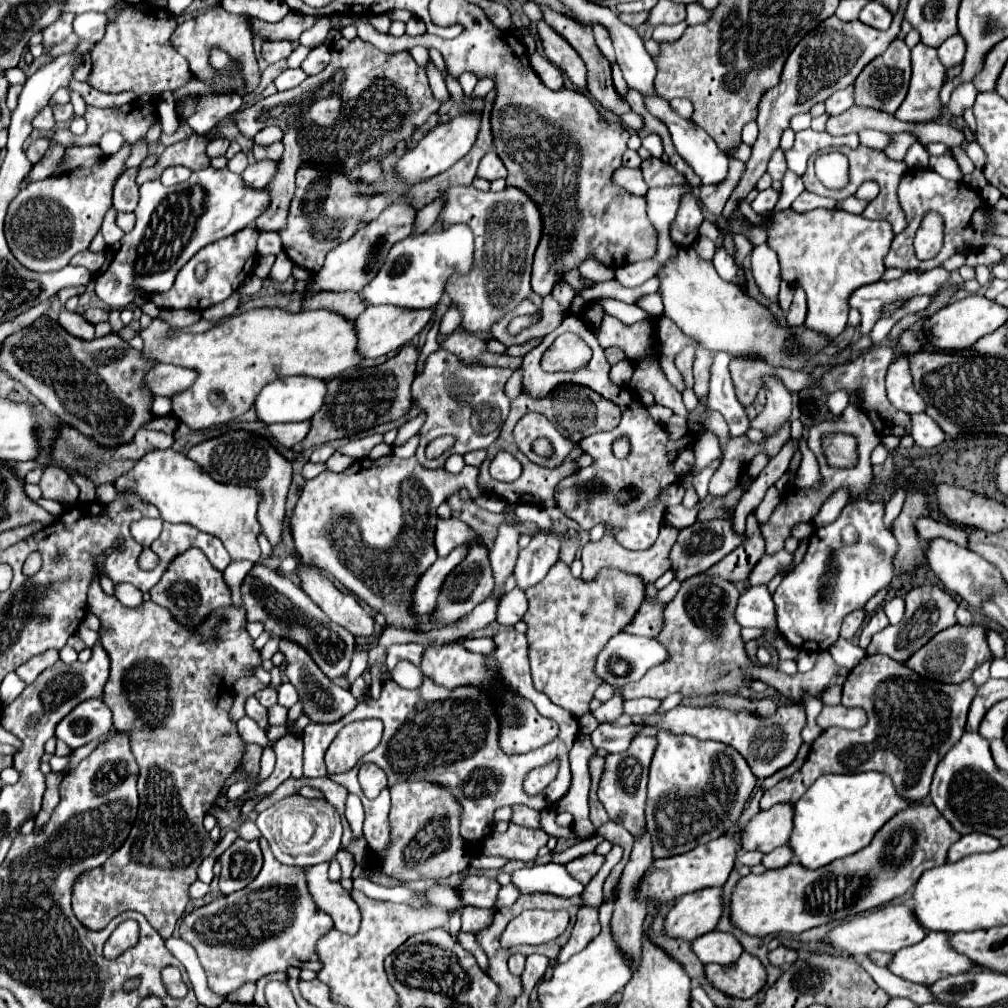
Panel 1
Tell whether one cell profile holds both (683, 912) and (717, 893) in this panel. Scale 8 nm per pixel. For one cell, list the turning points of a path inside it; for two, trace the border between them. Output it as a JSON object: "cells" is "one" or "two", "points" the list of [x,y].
{"cells":"one","points":[[700,903]]}

